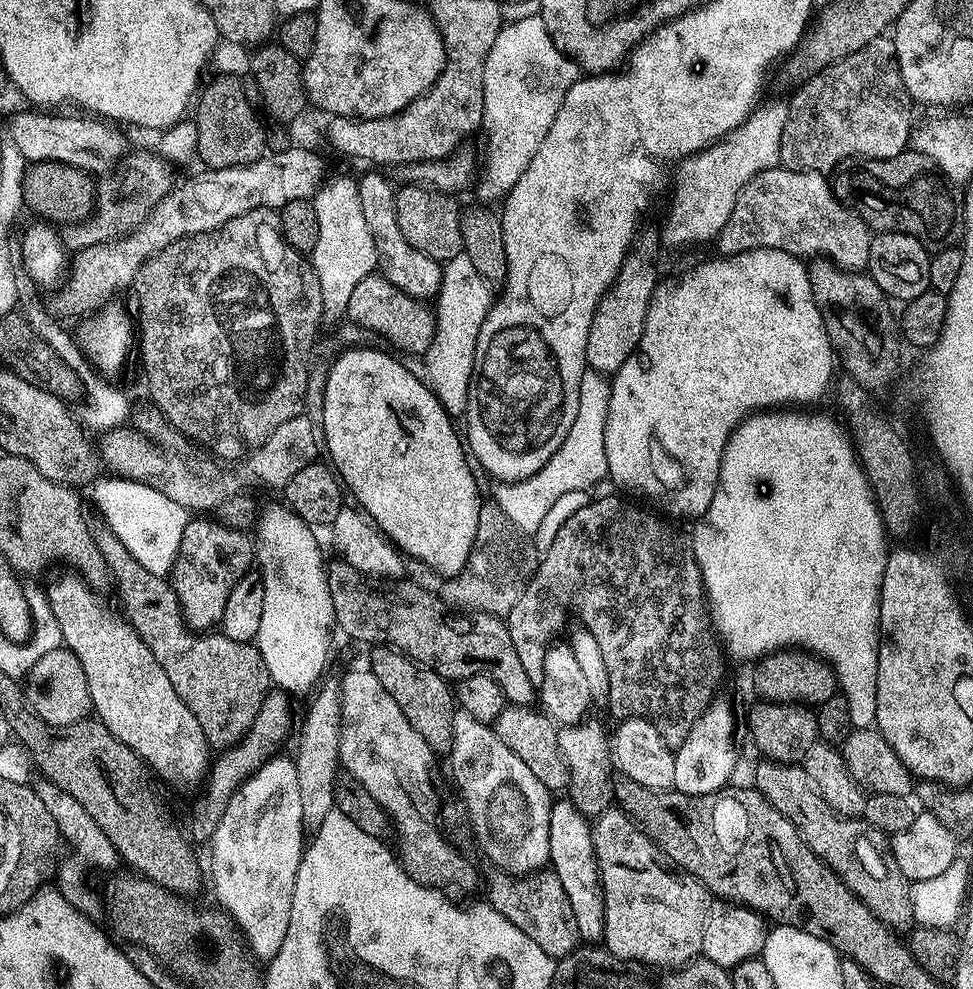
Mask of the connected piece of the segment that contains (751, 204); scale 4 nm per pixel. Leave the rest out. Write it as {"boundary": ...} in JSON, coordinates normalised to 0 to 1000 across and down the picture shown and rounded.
{"boundary":[[[805,168],[778,175],[760,192],[752,214],[734,243],[739,258],[753,259],[773,252],[798,252],[823,262],[846,261],[866,274],[887,274],[893,263],[896,237],[887,221],[859,201],[850,179],[839,173],[813,173]]]}

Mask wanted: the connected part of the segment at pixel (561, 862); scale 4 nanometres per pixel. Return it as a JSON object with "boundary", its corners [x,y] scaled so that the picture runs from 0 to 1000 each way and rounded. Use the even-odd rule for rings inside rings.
{"boundary":[[[576,808],[568,812],[565,819],[565,878],[573,884],[578,900],[582,900],[582,908],[586,908],[597,951],[617,952],[621,948],[621,903],[617,900],[608,833],[605,826],[597,824],[587,808]]]}

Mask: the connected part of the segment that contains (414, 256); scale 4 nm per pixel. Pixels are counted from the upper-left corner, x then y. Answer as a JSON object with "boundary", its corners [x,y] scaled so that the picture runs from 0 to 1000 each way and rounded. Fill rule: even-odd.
{"boundary":[[[378,172],[374,179],[366,182],[368,188],[368,200],[372,204],[372,217],[376,219],[376,229],[380,229],[380,237],[386,246],[386,257],[388,260],[390,274],[398,283],[405,285],[405,289],[409,289],[409,293],[413,293],[417,297],[421,297],[431,303],[441,304],[447,300],[452,294],[452,286],[454,285],[454,277],[456,276],[453,264],[442,261],[438,257],[434,257],[430,253],[425,253],[425,249],[421,249],[421,245],[417,245],[417,237],[413,237],[413,233],[409,229],[409,216],[407,215],[407,190],[397,179],[394,173]]]}

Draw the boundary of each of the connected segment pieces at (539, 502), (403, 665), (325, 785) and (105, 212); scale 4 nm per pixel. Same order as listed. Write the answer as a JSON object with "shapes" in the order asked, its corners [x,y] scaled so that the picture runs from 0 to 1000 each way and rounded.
{"shapes":[[[[601,374],[596,387],[594,417],[590,419],[590,427],[586,435],[582,435],[582,443],[578,443],[578,451],[569,455],[569,459],[545,483],[523,485],[511,488],[508,509],[519,520],[523,528],[534,538],[548,540],[556,531],[557,524],[564,519],[575,503],[591,496],[604,497],[613,489],[612,504],[623,504],[630,501],[631,490],[622,483],[625,480],[623,471],[623,419],[625,403],[629,397],[626,385],[620,379]]],[[[388,651],[376,668],[377,674],[393,690],[393,695],[399,699],[401,706],[409,710],[409,718],[417,722],[421,734],[434,742],[434,750],[442,754],[445,761],[464,761],[467,746],[467,722],[471,713],[467,703],[467,696],[461,689],[454,687],[446,677],[434,673],[428,667],[419,664],[418,659],[411,659],[408,655],[401,655],[398,651]]],[[[334,683],[321,706],[321,713],[318,714],[317,721],[312,724],[312,733],[308,736],[308,753],[305,754],[304,760],[302,759],[302,767],[306,779],[306,795],[310,799],[310,823],[313,830],[327,831],[335,827],[335,823],[342,821],[345,816],[345,791],[351,777],[349,770],[349,735],[351,734],[349,684]]],[[[136,152],[129,159],[131,166],[132,171],[127,174],[127,186],[122,186],[119,182],[111,182],[108,186],[104,185],[101,190],[99,208],[94,219],[81,226],[69,228],[65,232],[64,241],[75,256],[83,255],[86,251],[91,251],[98,247],[109,247],[113,243],[135,239],[137,235],[141,235],[145,231],[156,213],[171,200],[173,194],[177,193],[179,189],[179,181],[177,182],[178,167],[168,157],[161,156],[159,158],[156,154]]]]}

